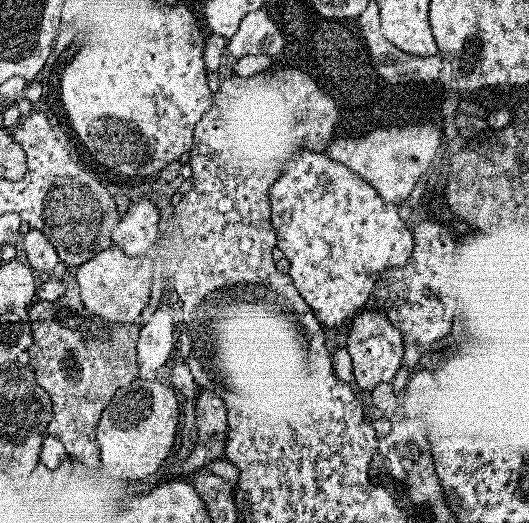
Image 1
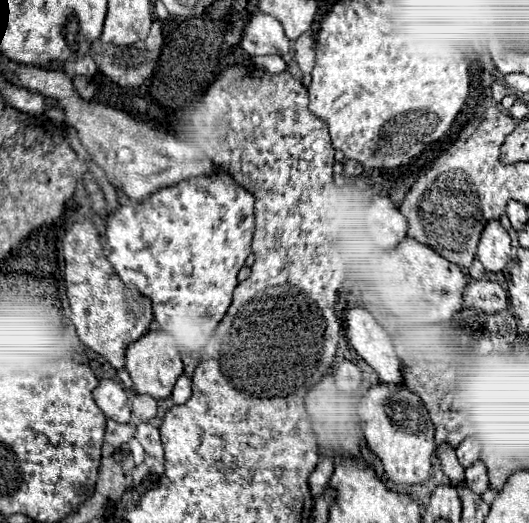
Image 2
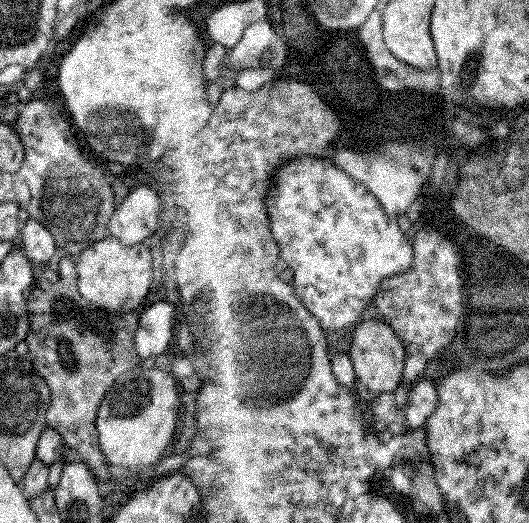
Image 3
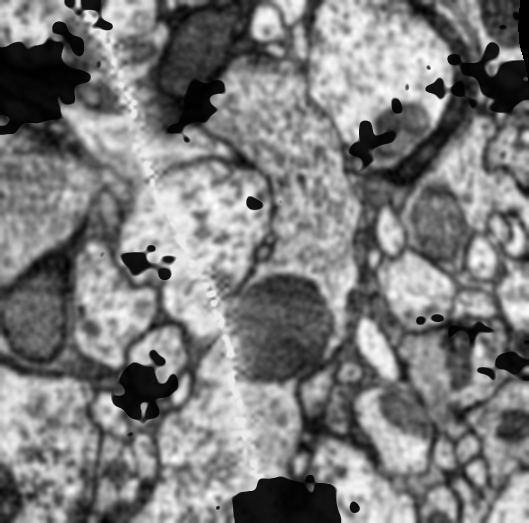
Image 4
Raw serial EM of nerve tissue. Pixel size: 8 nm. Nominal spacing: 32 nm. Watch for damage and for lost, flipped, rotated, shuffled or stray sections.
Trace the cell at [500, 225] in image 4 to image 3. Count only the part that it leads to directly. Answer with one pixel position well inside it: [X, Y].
[3, 220]

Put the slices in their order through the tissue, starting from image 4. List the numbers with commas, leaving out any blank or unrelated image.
4, 2, 1, 3

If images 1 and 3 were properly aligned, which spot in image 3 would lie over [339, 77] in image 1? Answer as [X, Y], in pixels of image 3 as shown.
[341, 87]

